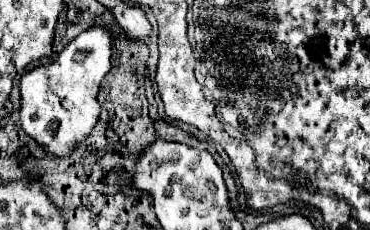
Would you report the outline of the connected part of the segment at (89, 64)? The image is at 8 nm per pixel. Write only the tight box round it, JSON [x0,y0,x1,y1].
[21,21,111,157]

